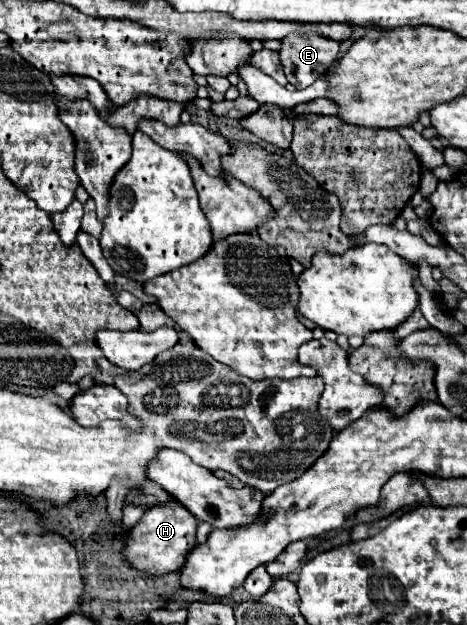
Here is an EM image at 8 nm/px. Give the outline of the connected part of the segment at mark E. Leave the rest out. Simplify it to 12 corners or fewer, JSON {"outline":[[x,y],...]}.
{"outline":[[289,34],[279,54],[303,90],[335,64],[340,42]]}

